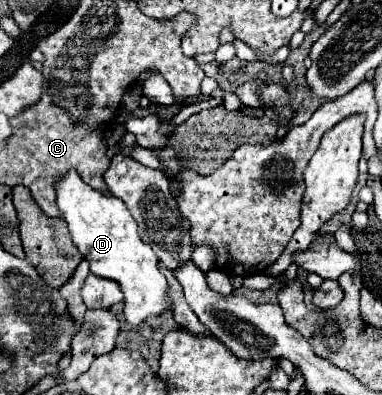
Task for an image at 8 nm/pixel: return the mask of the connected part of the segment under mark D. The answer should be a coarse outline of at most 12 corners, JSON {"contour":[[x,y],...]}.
{"contour":[[55,179],[91,271],[121,285],[127,321],[169,309],[157,255],[115,195]]}

